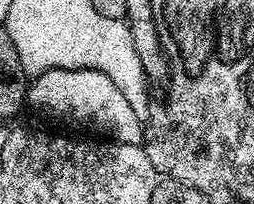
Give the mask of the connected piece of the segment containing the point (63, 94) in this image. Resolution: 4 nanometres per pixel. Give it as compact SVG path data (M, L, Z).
M48 70L36 75L28 83L27 102L30 107L34 106L35 109L42 110L45 114L54 114L57 118L70 118L73 122L82 122L83 125L98 130L101 133L98 135L114 142L122 142L132 146L142 145L141 126L143 126L143 119L135 116L135 108L131 108L131 104L127 104L123 92L119 88L115 88L115 84L111 84L111 80L107 80L107 76L103 76L103 72L98 70Z

